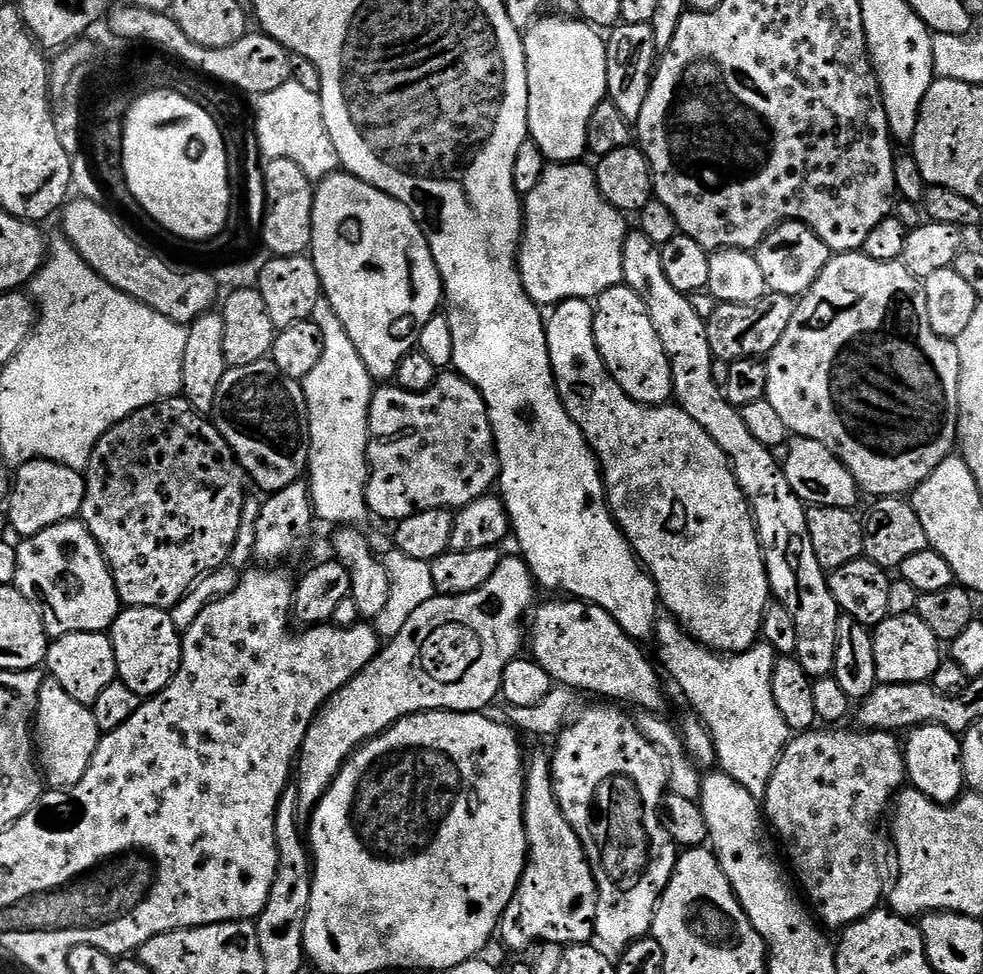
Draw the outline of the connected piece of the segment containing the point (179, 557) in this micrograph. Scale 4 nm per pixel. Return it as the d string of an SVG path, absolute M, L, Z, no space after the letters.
M183 398L154 402L134 414L130 414L125 420L113 426L109 432L102 434L86 469L84 482L86 494L84 495L84 505L80 507L80 516L82 522L90 530L90 534L98 542L108 563L108 569L112 571L121 605L130 608L171 610L187 592L196 587L199 580L204 579L214 570L225 567L231 561L228 559L231 558L232 551L236 548L236 539L240 536L240 523L244 520L244 484L246 485L246 473L240 463L236 461L232 447L222 438L222 434L208 416L196 412Z

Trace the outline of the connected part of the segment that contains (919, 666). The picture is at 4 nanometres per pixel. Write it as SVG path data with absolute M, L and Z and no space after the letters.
M915 614L887 616L872 632L874 642L874 670L882 684L923 684L931 681L942 659L942 641Z

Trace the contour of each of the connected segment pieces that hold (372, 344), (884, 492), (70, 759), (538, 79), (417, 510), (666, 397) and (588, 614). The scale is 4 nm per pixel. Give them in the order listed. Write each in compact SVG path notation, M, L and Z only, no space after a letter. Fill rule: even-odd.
M340 170L335 175L326 177L316 188L310 259L312 265L318 270L323 299L328 300L330 306L334 306L334 314L338 314L338 318L342 318L342 326L346 326L346 334L350 334L350 342L354 342L354 350L358 350L362 362L366 362L366 370L372 375L373 381L391 381L401 362L419 345L422 326L426 326L426 322L430 322L430 318L437 315L442 308L444 284L440 280L440 271L436 269L428 240L424 237L424 229L413 218L412 212L406 205L399 204L394 198L390 198L384 192L379 192L374 186L362 182L357 176L350 176L347 172Z
M863 250L858 252L841 252L833 255L829 260L826 270L818 274L818 282L810 286L805 296L799 297L794 318L790 318L790 326L786 326L786 334L774 346L774 350L766 357L768 366L768 381L766 390L767 400L770 406L786 422L789 433L797 437L822 442L826 450L833 452L836 457L844 463L854 474L856 485L860 487L865 497L871 498L904 498L907 497L917 486L930 474L946 457L953 455L958 441L956 431L958 430L958 350L953 341L947 340L945 336L936 336L930 326L930 314L926 314L926 294L921 280L900 260L890 262L878 262L870 258Z
M46 678L42 682L34 721L34 751L49 789L71 790L75 784L82 782L101 735L89 705L70 698L70 694L66 694L66 690L62 690L62 686L58 686L54 679Z
M548 18L523 33L526 70L528 71L528 134L542 150L545 161L553 164L575 164L588 152L588 127L594 110L608 95L605 37L580 18Z
M440 374L437 375L436 381L434 382L434 386L430 386L430 390L426 390L425 392L407 392L406 390L402 390L398 386L380 386L373 391L372 401L370 402L370 410L368 411L368 485L366 486L366 490L364 493L366 494L366 502L368 503L368 511L371 513L373 517L377 516L380 520L392 520L391 522L399 522L401 520L405 520L406 518L410 518L414 514L422 514L426 510L442 510L443 508L449 510L459 510L465 508L467 504L470 502L474 502L478 498L482 498L483 496L489 495L497 487L499 478L500 478L500 455L496 453L496 439L494 438L494 434L492 433L492 423L490 422L490 418L488 417L488 407L486 406L486 402L482 398L482 394L476 389L469 380L464 379L463 376L459 374L451 374L452 376L444 376L448 374Z
M611 288L594 301L594 342L608 373L632 400L645 406L664 406L673 399L672 363L668 361L662 338L654 330L648 308L632 288Z
M575 598L563 602L565 604L541 603L535 609L531 617L532 632L530 628L531 659L540 664L546 674L550 674L553 682L571 688L577 694L589 692L592 696L605 696L608 702L625 700L641 708L639 711L644 714L663 713L661 673L655 663L652 665L648 661L647 654L640 649L643 647L630 639L626 630L622 630L622 626L618 626L618 622L614 622L614 618L610 618L610 614L596 604Z

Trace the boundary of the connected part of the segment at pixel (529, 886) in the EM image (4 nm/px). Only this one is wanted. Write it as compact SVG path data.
M531 753L526 764L524 778L524 825L528 839L528 865L520 879L518 890L510 906L500 919L499 939L504 939L512 948L528 948L531 944L559 944L571 946L587 944L596 931L596 911L598 910L598 886L592 873L592 863L574 826L562 814L562 806L556 797L556 785L552 782L552 762L549 753Z

